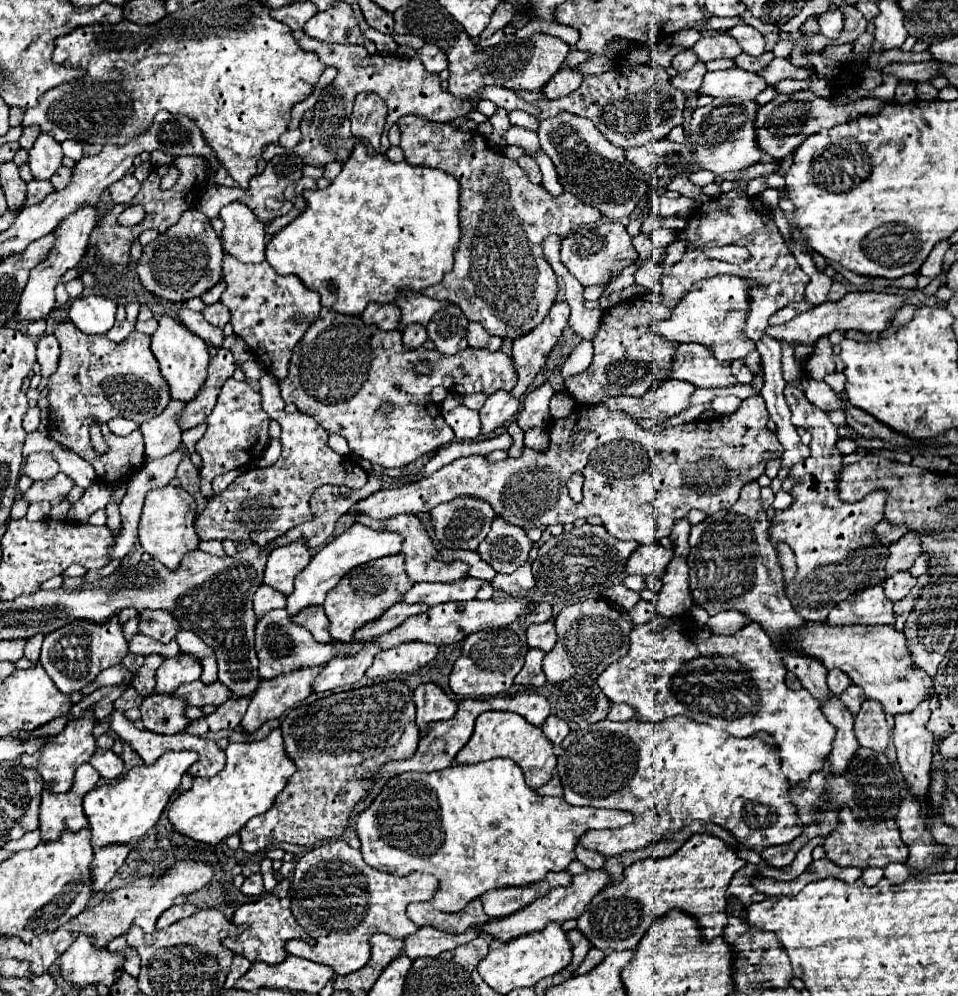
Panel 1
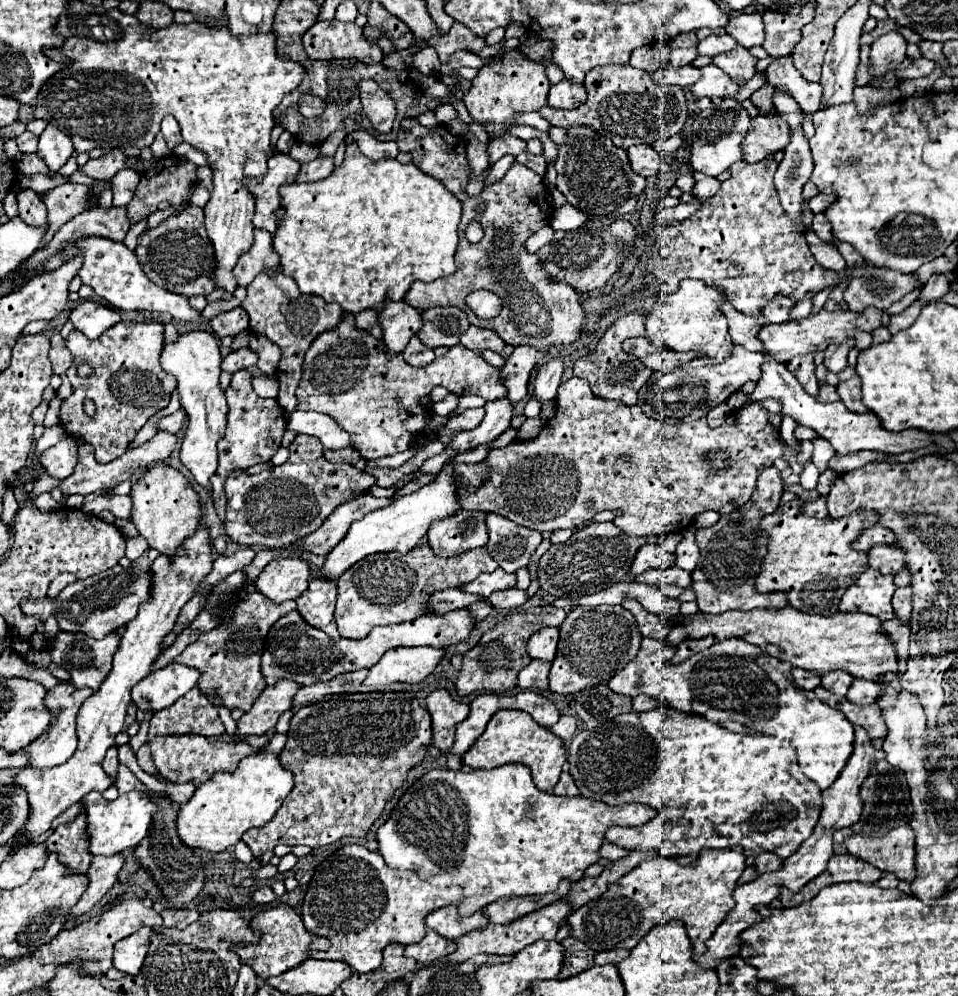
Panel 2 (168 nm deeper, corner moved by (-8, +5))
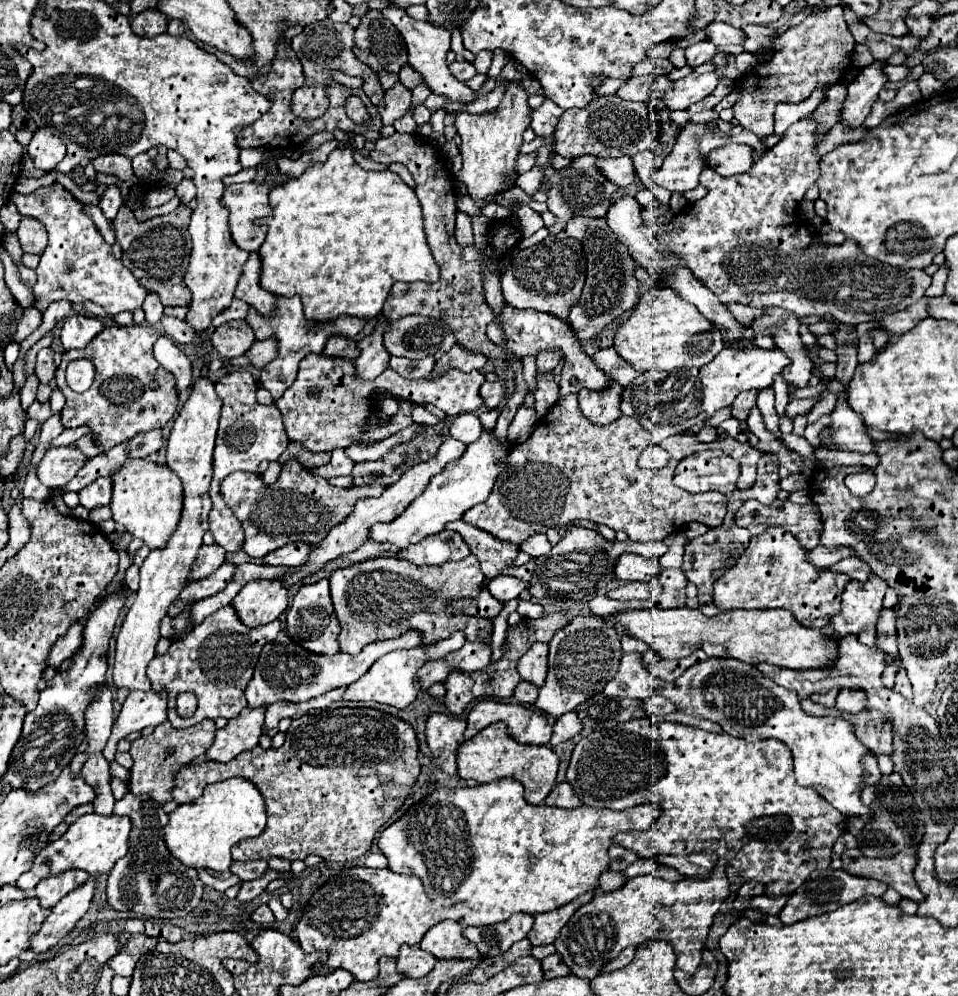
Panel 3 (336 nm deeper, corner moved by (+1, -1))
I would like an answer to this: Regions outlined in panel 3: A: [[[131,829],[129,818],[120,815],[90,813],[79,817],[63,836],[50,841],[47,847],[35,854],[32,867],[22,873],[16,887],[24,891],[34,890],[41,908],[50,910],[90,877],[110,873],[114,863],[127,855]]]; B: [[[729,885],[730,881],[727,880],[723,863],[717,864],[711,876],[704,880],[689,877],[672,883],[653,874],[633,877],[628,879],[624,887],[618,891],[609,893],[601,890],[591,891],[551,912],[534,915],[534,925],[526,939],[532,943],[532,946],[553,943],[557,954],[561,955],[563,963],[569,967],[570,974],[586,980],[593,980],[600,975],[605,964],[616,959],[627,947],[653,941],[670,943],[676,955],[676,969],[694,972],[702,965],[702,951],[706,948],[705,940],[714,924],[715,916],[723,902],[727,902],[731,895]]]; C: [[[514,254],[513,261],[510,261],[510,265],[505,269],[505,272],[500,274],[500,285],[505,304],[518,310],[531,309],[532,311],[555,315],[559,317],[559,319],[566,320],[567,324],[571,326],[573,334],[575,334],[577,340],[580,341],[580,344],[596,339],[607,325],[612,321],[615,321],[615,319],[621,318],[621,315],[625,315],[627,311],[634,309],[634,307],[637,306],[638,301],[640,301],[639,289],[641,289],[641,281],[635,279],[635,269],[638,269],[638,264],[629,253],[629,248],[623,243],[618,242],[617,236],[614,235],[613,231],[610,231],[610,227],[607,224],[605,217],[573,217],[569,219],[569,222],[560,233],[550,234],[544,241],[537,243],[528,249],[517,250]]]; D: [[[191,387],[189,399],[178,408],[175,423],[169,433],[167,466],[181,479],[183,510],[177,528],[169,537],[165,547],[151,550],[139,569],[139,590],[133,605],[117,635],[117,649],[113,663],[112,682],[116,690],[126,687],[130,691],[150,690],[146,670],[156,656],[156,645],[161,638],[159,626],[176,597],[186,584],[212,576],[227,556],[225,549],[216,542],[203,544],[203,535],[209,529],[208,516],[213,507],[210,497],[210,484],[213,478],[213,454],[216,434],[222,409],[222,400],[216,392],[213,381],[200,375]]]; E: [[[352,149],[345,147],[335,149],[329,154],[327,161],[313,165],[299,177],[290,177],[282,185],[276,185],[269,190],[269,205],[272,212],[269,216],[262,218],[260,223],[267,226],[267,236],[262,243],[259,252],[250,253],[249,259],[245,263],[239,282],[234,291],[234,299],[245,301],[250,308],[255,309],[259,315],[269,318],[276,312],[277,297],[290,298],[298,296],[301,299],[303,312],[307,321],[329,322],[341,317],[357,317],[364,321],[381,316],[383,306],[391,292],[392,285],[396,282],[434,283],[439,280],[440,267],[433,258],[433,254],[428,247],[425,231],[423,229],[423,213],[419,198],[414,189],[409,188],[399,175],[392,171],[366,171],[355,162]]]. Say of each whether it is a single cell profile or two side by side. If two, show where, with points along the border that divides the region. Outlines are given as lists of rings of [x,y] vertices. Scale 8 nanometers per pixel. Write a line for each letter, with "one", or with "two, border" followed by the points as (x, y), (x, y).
A: two, border (91, 876), (82, 869), (71, 868), (60, 874), (46, 876), (34, 889)
B: two, border (594, 892), (593, 896), (560, 929), (554, 943)
C: two, border (562, 231), (580, 243), (585, 259), (583, 286), (578, 300), (568, 311), (566, 319)
D: two, border (203, 544), (196, 553), (187, 582)
E: two, border (258, 252), (257, 254), (260, 259), (258, 282), (276, 297)

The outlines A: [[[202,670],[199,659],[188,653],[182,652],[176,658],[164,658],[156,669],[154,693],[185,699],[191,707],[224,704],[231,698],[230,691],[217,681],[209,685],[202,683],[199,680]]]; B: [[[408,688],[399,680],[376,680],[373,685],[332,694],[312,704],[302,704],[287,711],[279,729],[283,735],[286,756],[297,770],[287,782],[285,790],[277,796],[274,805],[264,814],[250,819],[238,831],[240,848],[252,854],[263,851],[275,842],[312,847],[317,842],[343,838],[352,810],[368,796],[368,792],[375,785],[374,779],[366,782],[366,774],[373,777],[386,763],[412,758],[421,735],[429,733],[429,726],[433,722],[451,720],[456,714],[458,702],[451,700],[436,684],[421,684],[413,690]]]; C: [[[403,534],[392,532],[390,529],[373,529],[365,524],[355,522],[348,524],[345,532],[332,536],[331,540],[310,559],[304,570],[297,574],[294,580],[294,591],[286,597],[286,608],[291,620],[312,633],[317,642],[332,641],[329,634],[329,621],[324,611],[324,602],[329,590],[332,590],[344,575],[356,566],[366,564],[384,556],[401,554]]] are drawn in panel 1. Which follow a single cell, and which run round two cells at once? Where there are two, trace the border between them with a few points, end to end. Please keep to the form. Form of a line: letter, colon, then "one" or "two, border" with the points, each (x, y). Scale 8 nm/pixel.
A: two, border (198, 679), (180, 685), (173, 694)
B: two, border (412, 690), (411, 698), (415, 706), (414, 720), (421, 734)
C: two, border (322, 605), (307, 605), (291, 617)

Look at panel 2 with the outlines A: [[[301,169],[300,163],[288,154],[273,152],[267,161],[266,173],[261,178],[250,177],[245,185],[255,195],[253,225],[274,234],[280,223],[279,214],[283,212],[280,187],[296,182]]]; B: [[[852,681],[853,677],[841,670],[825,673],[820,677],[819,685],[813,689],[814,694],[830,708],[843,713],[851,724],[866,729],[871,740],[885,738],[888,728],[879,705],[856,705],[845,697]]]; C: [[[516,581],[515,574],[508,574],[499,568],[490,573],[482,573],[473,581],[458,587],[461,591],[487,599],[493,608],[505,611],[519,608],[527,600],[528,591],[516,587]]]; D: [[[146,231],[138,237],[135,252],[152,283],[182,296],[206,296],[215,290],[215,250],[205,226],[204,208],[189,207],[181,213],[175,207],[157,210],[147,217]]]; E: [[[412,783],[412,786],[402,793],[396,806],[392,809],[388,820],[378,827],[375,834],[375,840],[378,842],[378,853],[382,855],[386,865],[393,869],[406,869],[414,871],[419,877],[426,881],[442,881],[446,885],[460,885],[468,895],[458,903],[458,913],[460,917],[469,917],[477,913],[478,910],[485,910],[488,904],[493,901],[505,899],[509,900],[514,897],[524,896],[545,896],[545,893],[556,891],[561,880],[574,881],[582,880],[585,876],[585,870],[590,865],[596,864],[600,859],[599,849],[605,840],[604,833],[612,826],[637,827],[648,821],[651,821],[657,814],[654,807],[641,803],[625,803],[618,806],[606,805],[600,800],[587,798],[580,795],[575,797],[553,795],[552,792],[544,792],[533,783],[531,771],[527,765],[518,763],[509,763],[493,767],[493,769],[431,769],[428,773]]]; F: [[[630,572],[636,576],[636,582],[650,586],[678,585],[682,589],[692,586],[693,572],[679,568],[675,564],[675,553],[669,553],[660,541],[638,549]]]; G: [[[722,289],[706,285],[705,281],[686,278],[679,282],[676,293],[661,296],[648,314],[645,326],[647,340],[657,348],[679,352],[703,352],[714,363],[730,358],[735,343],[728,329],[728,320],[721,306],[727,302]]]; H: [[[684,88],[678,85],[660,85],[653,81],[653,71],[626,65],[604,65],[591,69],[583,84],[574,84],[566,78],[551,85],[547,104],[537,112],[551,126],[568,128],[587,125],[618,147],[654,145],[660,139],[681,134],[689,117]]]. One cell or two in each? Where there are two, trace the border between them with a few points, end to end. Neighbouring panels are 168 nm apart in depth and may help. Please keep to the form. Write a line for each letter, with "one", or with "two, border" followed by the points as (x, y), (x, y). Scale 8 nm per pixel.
A: one
B: two, border (820, 682), (831, 692), (844, 696)
C: two, border (515, 585), (492, 592), (486, 598)
D: two, border (176, 213), (166, 217), (155, 227), (149, 228), (146, 231)
E: one
F: two, border (675, 564), (665, 568), (650, 569), (636, 576)
G: one
H: two, border (584, 83), (586, 97), (576, 107), (561, 108), (547, 104)

